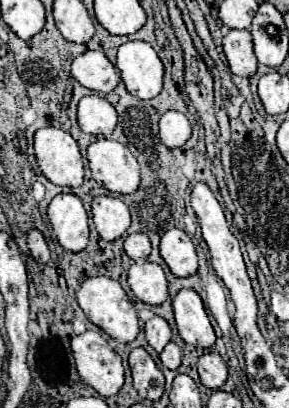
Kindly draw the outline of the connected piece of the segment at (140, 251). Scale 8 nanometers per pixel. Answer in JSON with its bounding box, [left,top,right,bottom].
[123,234,151,260]

